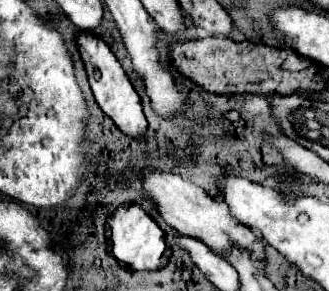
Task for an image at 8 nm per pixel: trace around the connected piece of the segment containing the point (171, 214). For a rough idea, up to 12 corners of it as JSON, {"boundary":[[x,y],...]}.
{"boundary":[[145,171],[145,193],[181,235],[219,255],[263,241],[225,201],[167,171]]}

